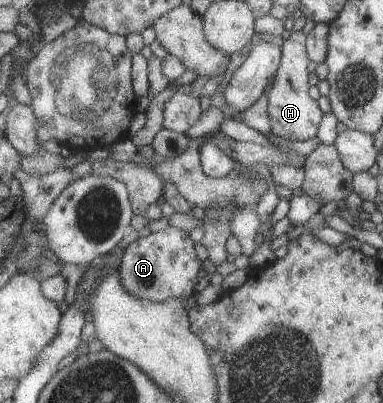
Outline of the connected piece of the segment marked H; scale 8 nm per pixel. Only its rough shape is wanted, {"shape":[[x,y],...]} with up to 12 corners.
{"shape":[[293,31],[268,94],[272,132],[318,136],[324,112],[310,96],[307,35]]}

